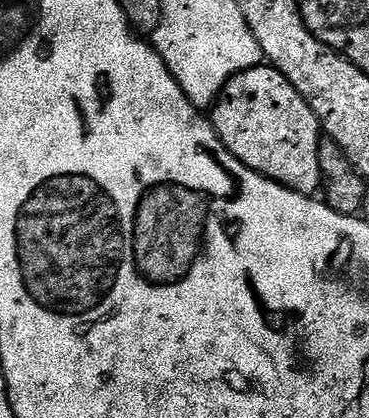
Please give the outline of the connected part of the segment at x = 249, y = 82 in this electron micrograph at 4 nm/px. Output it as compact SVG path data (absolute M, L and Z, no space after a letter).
M262 63L232 77L211 110L211 120L223 147L251 171L296 193L313 195L321 189L321 124L303 95L272 65Z

